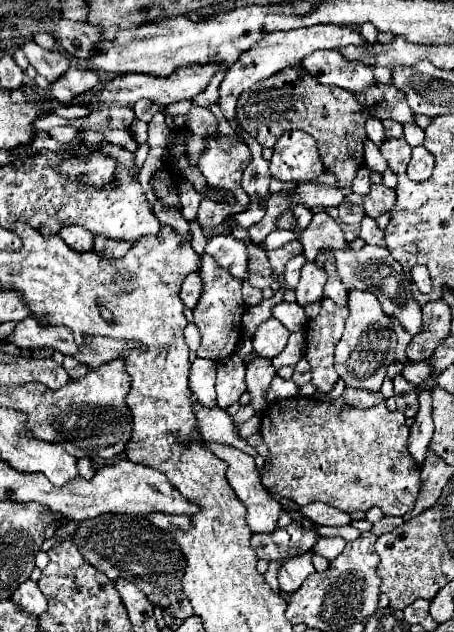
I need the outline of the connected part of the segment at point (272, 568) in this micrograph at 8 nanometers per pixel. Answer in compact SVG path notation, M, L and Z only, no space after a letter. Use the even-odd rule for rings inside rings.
M270 561L267 572L264 574L266 582L269 584L271 589L280 593L279 584L278 584L278 569L280 568L282 561Z

